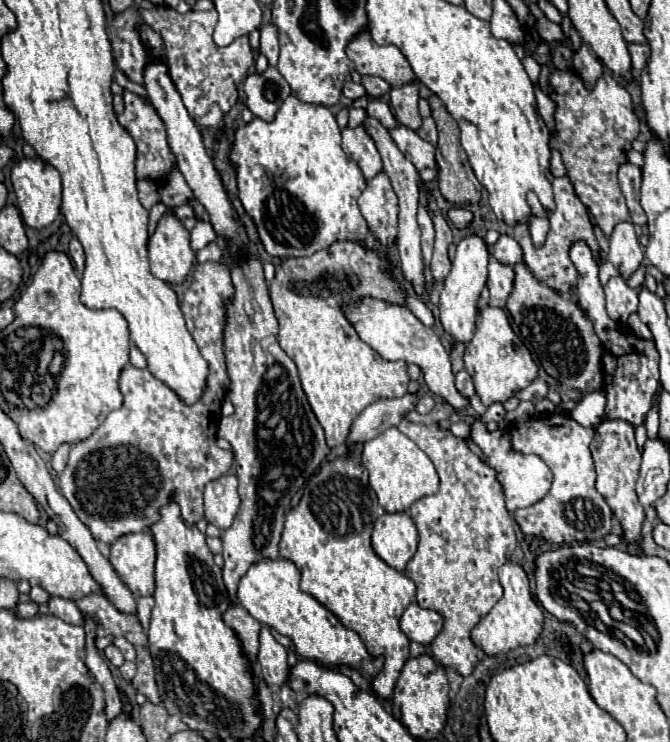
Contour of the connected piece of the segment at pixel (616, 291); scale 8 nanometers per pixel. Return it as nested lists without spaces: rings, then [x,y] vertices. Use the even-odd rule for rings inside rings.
[[[615,276],[605,286],[607,294],[607,314],[617,324],[625,324],[629,314],[637,312],[639,288],[629,288],[621,276]]]

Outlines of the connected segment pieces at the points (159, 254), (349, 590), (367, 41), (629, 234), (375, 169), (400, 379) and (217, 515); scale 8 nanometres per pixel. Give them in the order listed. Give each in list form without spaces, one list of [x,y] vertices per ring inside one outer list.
[[[169,212],[159,220],[149,240],[149,260],[151,274],[171,286],[183,284],[193,266],[195,252],[189,246],[189,232]]]
[[[349,456],[329,460],[311,476],[307,486],[303,488],[299,504],[287,512],[283,538],[279,542],[279,556],[291,560],[299,568],[303,592],[311,594],[319,604],[333,612],[345,628],[355,630],[371,654],[381,654],[385,658],[385,668],[371,680],[371,684],[379,698],[391,698],[395,680],[405,660],[409,658],[409,638],[401,632],[399,618],[405,612],[405,608],[411,602],[415,602],[415,582],[407,578],[403,572],[387,566],[373,552],[371,532],[375,520],[381,514],[385,514],[385,510],[379,506],[377,496],[369,486],[369,476],[363,464]]]
[[[369,32],[355,36],[355,40],[347,46],[347,56],[353,60],[355,70],[361,76],[379,76],[393,88],[415,82],[415,72],[401,50],[397,46],[381,48],[373,42]]]
[[[621,222],[609,236],[609,262],[623,278],[629,278],[643,262],[643,248],[635,236],[631,222]]]
[[[359,124],[357,128],[343,130],[343,150],[349,158],[353,158],[359,164],[365,180],[371,180],[375,174],[383,170],[383,162],[377,152],[375,140],[369,136],[363,124]]]
[[[333,242],[329,248],[319,250],[305,258],[287,258],[281,266],[277,266],[277,274],[269,286],[273,308],[279,320],[279,346],[293,358],[299,368],[299,378],[307,400],[325,430],[327,444],[339,446],[347,440],[353,420],[379,398],[401,398],[407,394],[407,364],[405,362],[383,362],[375,350],[371,350],[365,342],[359,342],[351,324],[343,318],[339,310],[341,302],[351,302],[351,298],[359,298],[359,294],[371,294],[373,298],[391,298],[391,302],[403,302],[405,290],[391,280],[387,274],[387,262],[377,252],[367,252],[357,242]]]
[[[225,474],[217,480],[211,480],[205,486],[203,500],[205,500],[205,520],[221,530],[227,530],[233,524],[233,518],[241,502],[237,494],[237,476]]]

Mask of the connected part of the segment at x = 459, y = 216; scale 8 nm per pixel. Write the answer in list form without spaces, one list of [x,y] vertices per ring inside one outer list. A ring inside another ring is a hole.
[[[451,208],[451,210],[447,212],[447,220],[449,220],[455,228],[463,230],[463,228],[467,228],[467,226],[473,222],[473,214],[471,214],[469,210],[463,210],[463,208]]]

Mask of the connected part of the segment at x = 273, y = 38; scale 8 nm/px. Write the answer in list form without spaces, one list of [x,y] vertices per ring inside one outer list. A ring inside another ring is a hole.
[[[271,24],[261,26],[261,54],[267,56],[269,66],[275,66],[279,60],[279,40],[277,40],[277,30]]]

